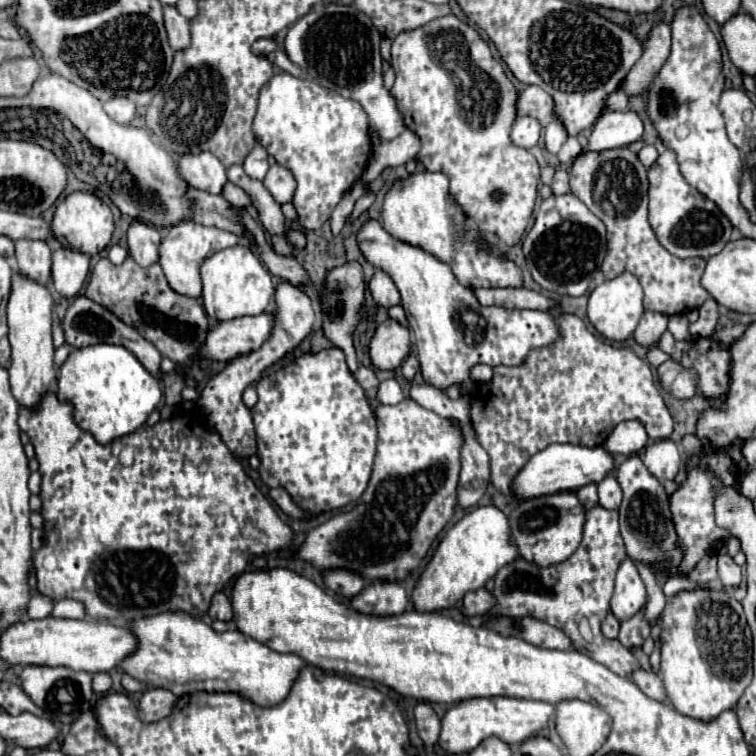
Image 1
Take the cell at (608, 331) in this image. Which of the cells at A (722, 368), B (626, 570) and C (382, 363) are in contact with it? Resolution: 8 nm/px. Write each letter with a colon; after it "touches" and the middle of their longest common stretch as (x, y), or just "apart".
A: apart
B: apart
C: apart

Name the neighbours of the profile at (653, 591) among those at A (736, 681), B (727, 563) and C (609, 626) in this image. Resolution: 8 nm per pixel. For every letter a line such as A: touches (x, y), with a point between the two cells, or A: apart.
A: touches (664, 607)
B: apart
C: apart

